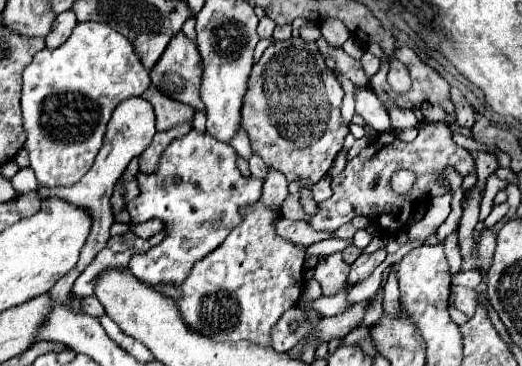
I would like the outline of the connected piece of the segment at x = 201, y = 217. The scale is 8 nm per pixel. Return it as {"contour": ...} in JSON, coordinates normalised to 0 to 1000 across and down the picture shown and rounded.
{"contour":[[[366,352],[354,374],[343,374],[316,402],[316,413],[305,429],[301,462],[293,473],[274,473],[274,467],[262,473],[262,505],[270,516],[266,538],[243,555],[251,604],[278,609],[285,598],[308,598],[320,642],[307,667],[291,675],[282,691],[255,702],[255,713],[247,719],[247,740],[274,773],[305,779],[305,773],[347,768],[354,746],[362,746],[370,719],[381,713],[381,702],[393,702],[397,691],[416,680],[431,658],[431,648],[466,604],[466,587],[458,582],[458,571],[496,549],[504,500],[489,495],[485,484],[469,489],[458,473],[454,418],[441,396],[408,385],[400,363],[381,363]]]}

